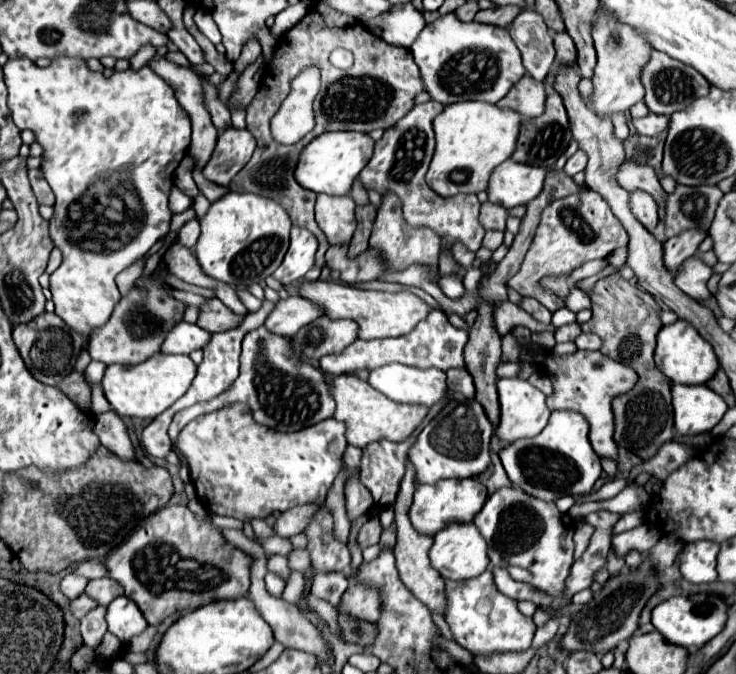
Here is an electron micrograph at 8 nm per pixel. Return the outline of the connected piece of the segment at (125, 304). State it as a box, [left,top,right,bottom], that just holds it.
[89,271,185,365]

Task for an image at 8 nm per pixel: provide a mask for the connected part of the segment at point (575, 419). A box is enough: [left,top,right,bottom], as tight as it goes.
[499,411,601,501]

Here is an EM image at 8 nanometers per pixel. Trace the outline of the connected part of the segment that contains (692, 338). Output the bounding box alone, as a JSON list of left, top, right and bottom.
[655,319,719,385]

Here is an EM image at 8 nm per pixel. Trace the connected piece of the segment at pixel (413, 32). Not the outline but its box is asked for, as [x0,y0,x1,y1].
[369,3,425,47]

